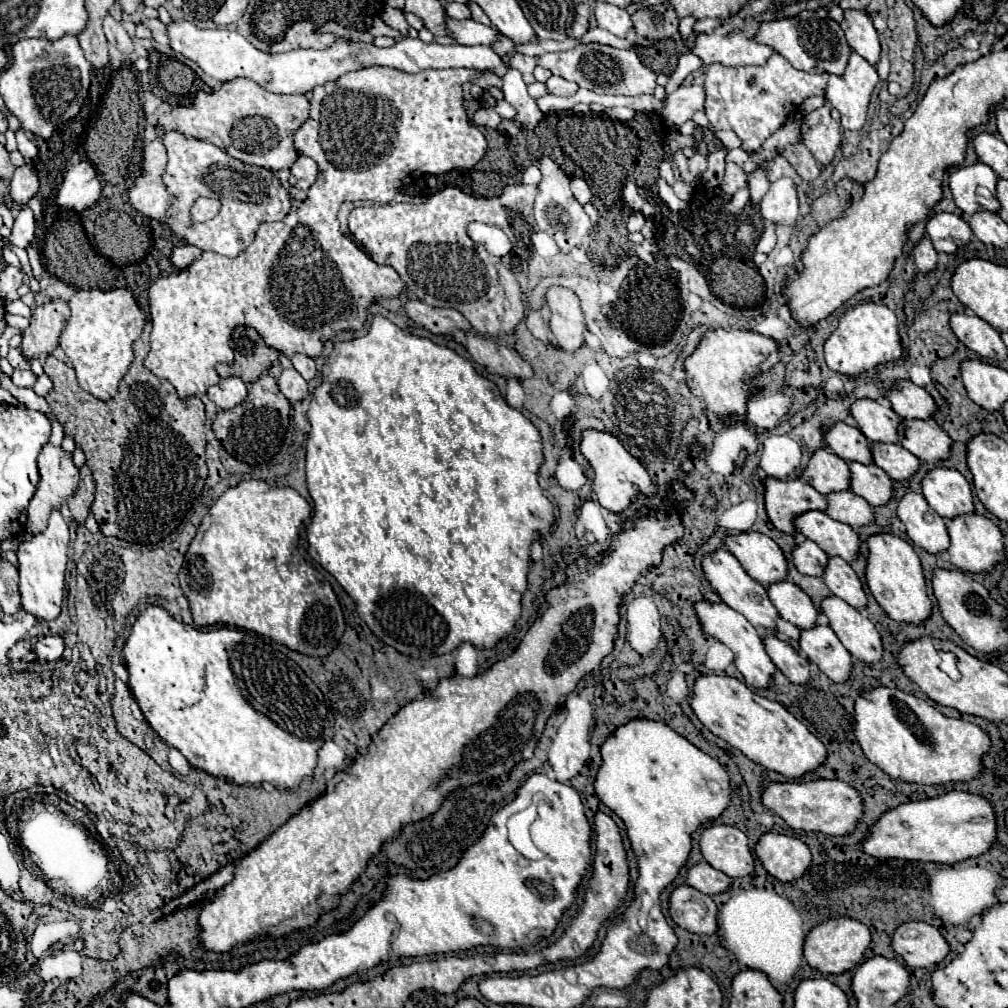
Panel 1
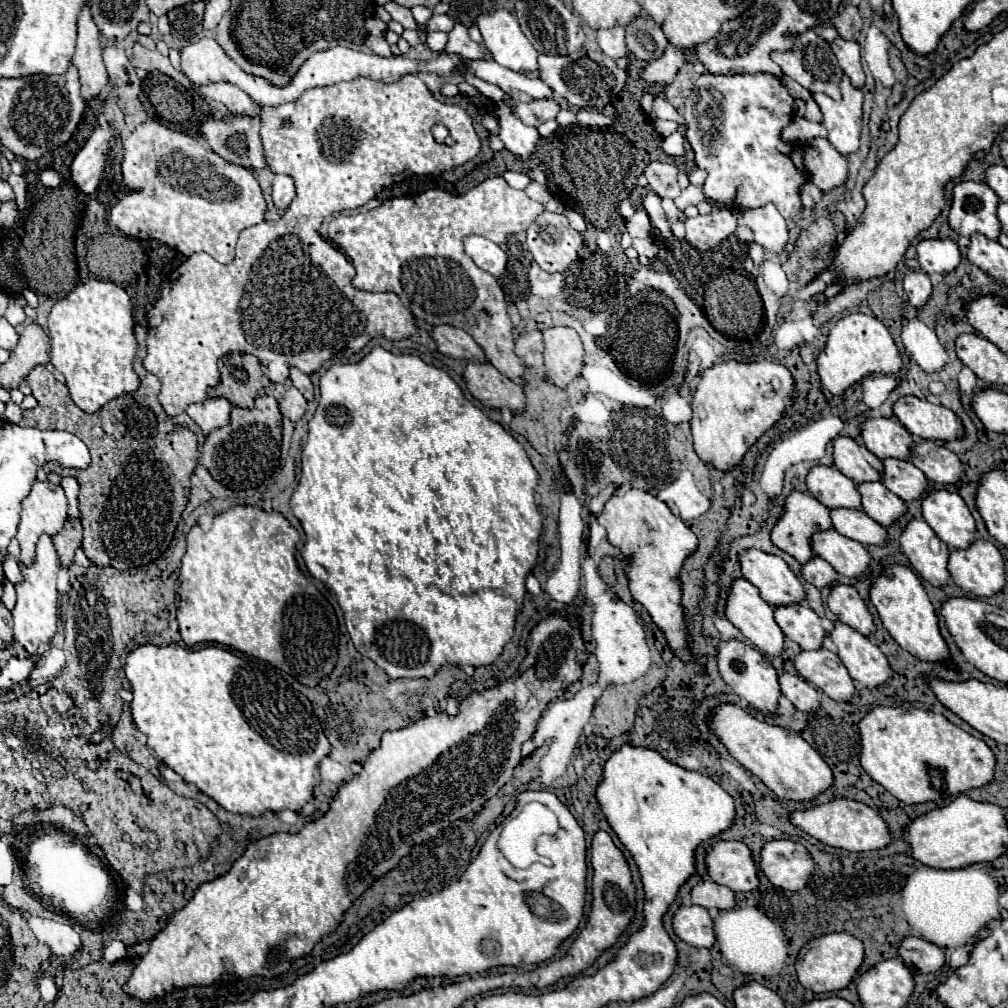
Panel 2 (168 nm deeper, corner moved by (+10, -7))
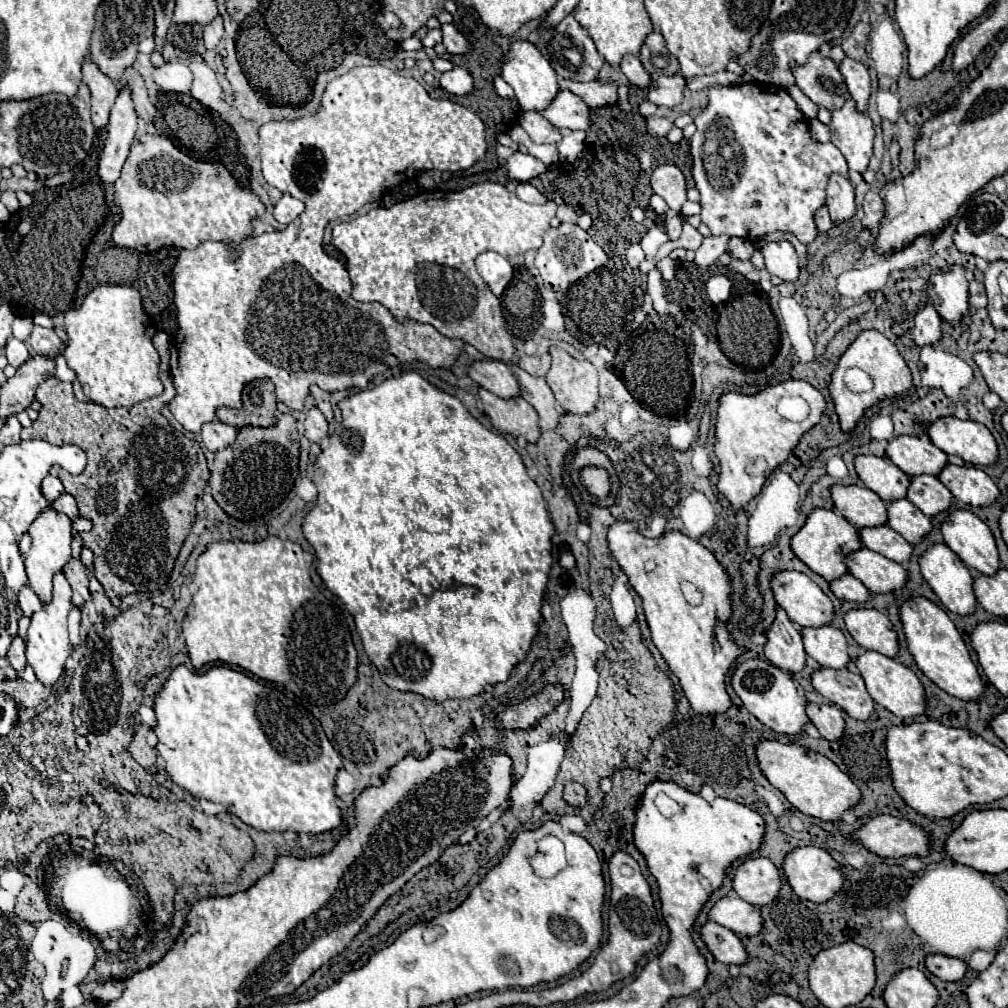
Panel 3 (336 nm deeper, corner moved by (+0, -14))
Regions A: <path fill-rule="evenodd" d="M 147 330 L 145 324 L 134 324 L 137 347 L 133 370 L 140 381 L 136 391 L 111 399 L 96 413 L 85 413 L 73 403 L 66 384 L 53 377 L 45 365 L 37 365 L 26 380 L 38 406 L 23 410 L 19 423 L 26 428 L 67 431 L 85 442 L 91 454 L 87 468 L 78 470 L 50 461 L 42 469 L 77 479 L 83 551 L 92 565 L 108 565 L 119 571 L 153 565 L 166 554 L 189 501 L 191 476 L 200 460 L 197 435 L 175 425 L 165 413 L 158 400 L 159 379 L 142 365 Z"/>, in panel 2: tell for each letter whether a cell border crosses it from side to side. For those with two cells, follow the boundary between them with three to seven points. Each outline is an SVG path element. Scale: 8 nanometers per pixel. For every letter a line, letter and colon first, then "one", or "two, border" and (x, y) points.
A: one

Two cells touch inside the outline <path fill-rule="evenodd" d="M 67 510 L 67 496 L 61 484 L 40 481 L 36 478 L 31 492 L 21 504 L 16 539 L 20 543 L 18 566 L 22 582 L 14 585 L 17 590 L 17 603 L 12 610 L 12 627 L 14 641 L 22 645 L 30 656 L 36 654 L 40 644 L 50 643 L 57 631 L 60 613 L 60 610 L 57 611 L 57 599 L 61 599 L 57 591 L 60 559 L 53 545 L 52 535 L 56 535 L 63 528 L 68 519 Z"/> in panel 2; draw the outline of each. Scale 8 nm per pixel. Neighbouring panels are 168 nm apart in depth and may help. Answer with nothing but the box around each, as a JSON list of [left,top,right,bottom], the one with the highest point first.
[[16,478,68,564],[12,534,61,656]]

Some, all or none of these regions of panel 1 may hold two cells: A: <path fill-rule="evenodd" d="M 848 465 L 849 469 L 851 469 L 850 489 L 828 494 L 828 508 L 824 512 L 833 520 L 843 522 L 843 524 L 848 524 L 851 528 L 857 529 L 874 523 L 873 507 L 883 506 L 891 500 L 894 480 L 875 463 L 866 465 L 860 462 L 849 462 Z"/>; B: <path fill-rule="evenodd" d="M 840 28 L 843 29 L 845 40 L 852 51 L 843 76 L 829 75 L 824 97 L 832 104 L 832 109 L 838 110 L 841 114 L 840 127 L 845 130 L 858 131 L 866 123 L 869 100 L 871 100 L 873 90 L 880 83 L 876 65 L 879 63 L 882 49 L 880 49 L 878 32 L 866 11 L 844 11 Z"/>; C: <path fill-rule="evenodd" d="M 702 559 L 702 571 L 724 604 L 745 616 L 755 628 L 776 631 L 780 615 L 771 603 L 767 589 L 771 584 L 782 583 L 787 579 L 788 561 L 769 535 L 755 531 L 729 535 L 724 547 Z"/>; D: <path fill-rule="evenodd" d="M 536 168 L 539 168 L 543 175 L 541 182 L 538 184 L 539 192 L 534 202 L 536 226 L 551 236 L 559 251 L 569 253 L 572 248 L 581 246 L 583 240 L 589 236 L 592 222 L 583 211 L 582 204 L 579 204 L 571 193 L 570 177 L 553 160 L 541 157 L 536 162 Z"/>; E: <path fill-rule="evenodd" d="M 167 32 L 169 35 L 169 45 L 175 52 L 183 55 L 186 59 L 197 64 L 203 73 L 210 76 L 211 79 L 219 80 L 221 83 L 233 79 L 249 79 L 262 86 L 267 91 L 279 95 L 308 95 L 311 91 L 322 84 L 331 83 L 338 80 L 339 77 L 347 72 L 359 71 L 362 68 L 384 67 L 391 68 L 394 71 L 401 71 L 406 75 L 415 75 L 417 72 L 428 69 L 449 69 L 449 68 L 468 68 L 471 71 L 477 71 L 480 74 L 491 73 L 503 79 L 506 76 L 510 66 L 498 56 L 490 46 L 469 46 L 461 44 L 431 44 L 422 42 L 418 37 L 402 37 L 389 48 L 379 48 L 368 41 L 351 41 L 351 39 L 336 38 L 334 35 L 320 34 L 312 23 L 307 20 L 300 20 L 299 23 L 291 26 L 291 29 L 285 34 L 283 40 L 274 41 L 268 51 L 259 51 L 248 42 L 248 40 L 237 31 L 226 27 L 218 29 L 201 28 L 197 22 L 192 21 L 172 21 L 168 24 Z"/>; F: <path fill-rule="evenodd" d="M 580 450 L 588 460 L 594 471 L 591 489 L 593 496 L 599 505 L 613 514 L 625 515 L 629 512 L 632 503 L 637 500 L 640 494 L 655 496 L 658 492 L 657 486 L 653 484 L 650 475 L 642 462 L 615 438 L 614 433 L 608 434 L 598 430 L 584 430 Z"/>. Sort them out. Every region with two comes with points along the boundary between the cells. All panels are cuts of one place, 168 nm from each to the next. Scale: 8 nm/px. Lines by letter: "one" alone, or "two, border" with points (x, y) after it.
A: two, border (849, 489), (860, 495), (872, 507)
B: two, border (852, 51), (856, 51), (868, 63), (875, 66)
C: two, border (725, 546), (738, 563), (766, 589)
D: one
E: two, border (337, 38), (322, 48), (298, 48), (289, 51), (267, 52)
F: one

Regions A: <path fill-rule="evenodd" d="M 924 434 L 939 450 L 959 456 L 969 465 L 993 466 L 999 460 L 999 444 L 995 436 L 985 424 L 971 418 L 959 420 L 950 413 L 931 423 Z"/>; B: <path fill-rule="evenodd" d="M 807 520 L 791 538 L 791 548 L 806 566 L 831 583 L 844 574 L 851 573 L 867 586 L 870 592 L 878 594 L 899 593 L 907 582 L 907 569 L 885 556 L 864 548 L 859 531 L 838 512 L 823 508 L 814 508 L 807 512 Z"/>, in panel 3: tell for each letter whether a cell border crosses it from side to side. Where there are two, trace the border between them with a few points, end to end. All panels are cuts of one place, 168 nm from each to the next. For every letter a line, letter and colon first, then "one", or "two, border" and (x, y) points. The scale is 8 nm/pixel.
A: one
B: two, border (862, 547), (851, 551), (843, 559), (849, 572)

